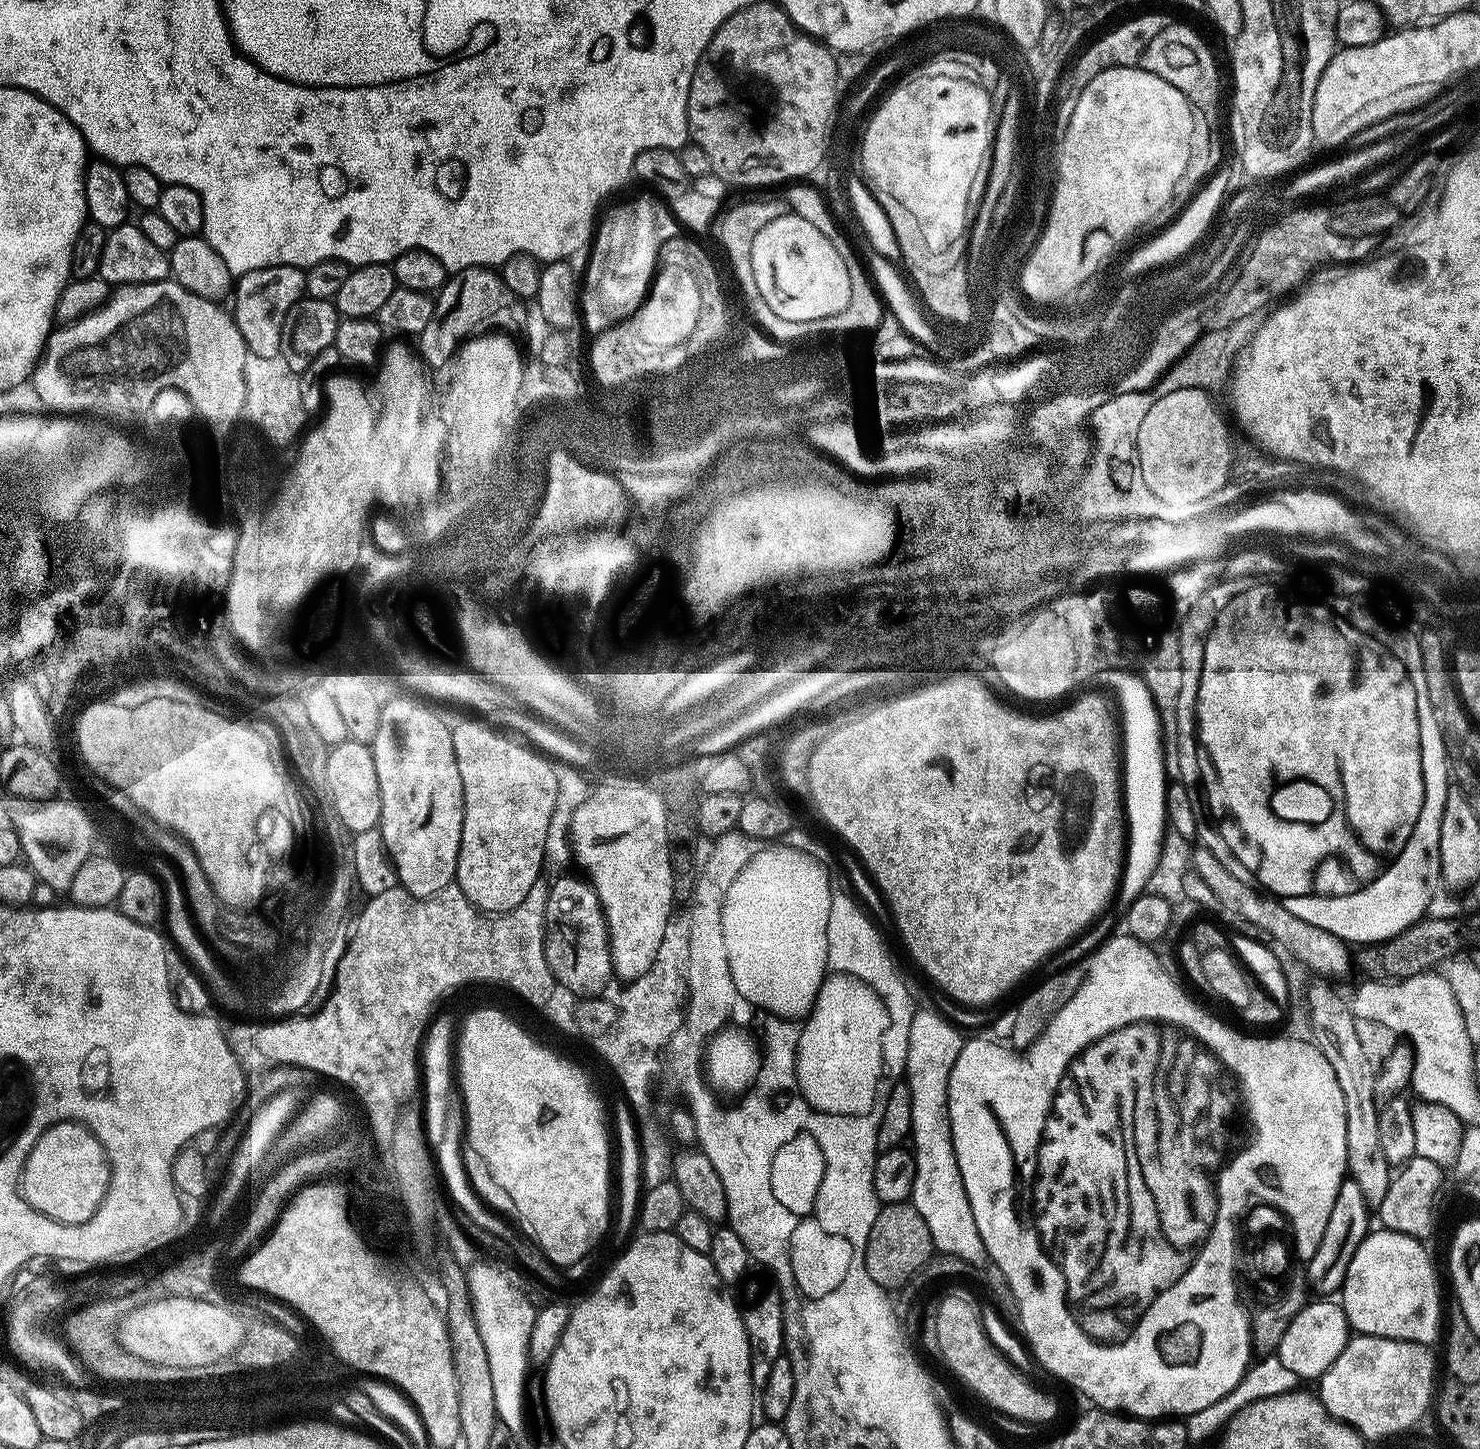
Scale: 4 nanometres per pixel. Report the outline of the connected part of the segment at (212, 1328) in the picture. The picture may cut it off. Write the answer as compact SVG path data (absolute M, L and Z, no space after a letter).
M168 1296L158 1298L149 1304L140 1304L123 1315L118 1324L118 1343L120 1348L130 1355L137 1356L148 1363L161 1364L166 1367L198 1367L201 1370L210 1362L227 1359L242 1340L243 1327L241 1319L234 1314L231 1307L212 1305L210 1300L192 1297Z

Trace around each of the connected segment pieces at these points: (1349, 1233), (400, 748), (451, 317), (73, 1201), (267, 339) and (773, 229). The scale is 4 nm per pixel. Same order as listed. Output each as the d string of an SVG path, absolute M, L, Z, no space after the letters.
M1351 1178L1345 1179L1338 1190L1338 1198L1334 1198L1334 1210L1330 1210L1326 1230L1322 1238L1316 1241L1316 1253L1306 1264L1306 1280L1313 1293L1316 1291L1321 1297L1328 1298L1343 1289L1346 1270L1350 1270L1350 1258L1354 1258L1354 1250L1358 1250L1370 1231L1368 1212L1370 1206L1362 1198L1362 1192L1358 1190L1356 1183Z
M398 696L389 699L385 704L378 734L370 745L374 770L378 770L378 786L382 798L382 814L378 827L386 842L388 857L396 868L399 887L405 888L412 896L433 896L449 887L456 878L464 817L462 778L458 778L452 728L444 725L439 714L427 708L427 703Z
M495 267L467 268L451 273L435 297L432 317L430 322L426 322L426 330L422 330L418 337L418 352L423 363L428 366L433 364L436 368L442 367L444 363L447 365L469 337L479 333L491 316L503 310L508 299L510 293L504 284L504 277Z
M72 1121L52 1124L31 1148L20 1175L21 1195L31 1208L60 1223L89 1221L110 1181L103 1143L88 1128Z
M279 264L278 266L270 266L269 268L259 268L258 270L250 270L243 273L235 281L234 297L236 301L230 307L230 315L236 321L238 330L244 339L244 347L249 353L258 358L274 358L280 355L280 347L282 346L282 322L286 322L286 314L290 314L290 310L297 304L299 300L305 299L304 291L304 273L305 269L295 268L289 264Z
M791 214L775 216L773 215L765 220L762 228L754 234L752 245L750 246L750 266L754 270L754 282L758 286L758 294L762 294L762 298L766 298L766 306L770 310L774 310L774 314L778 314L778 318L782 318L786 322L806 322L809 325L815 322L815 320L827 321L834 314L844 312L846 302L850 302L850 274L846 270L842 258L838 258L838 250L834 250L834 246L830 246L829 240L816 227L810 226L810 222L806 222L806 218L798 218Z

